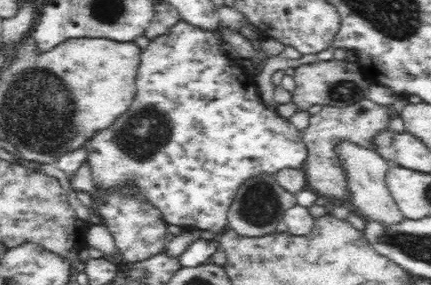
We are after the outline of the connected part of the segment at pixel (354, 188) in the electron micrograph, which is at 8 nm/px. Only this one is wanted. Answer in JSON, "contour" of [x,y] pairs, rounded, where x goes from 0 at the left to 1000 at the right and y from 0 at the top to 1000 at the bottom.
{"contour":[[[784,495],[775,509],[777,551],[787,561],[796,614],[803,618],[803,649],[819,695],[824,737],[840,747],[845,772],[879,775],[886,789],[914,789],[928,782],[940,761],[923,733],[903,656],[898,653],[893,614],[905,582],[870,523],[849,523],[817,495]]]}

